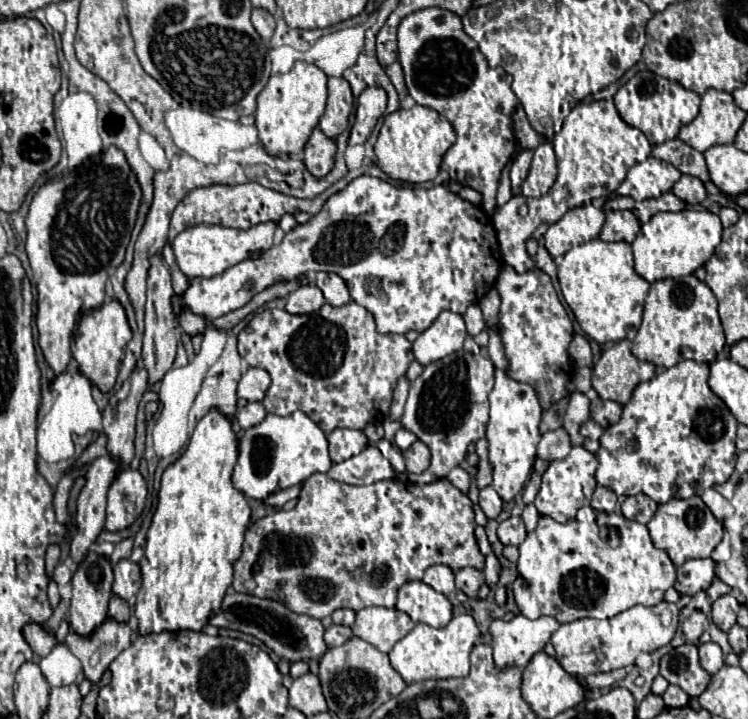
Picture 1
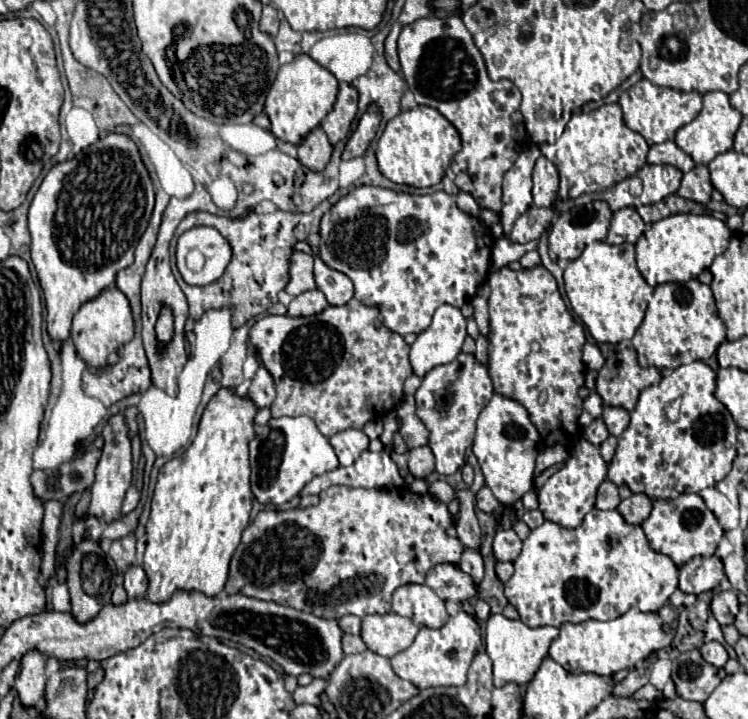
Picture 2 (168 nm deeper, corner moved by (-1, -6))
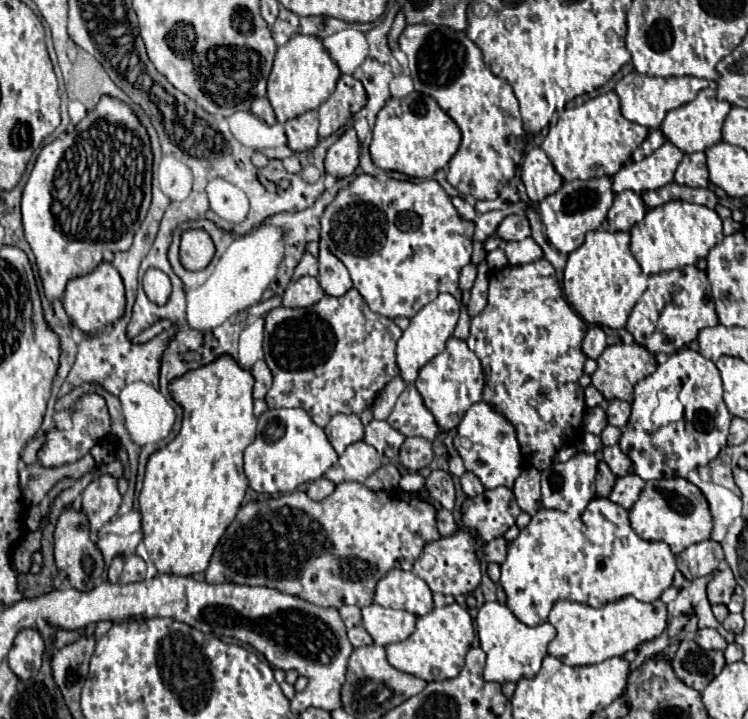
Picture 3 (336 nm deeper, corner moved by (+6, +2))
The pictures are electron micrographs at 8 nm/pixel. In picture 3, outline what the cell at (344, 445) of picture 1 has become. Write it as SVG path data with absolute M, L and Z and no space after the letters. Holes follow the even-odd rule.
M336 414L324 428L336 454L342 454L346 446L364 438L364 426L356 414Z

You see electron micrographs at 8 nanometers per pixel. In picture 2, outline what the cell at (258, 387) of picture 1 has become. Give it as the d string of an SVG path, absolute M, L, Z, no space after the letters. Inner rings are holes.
M263 366L257 370L255 378L251 380L247 398L249 398L257 408L265 408L265 406L271 406L271 404L273 404L273 400L275 400L275 384L273 384L271 374L269 374Z

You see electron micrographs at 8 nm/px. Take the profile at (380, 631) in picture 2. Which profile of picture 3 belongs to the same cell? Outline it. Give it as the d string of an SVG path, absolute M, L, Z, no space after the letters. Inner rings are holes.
M370 604L362 608L362 626L380 646L406 640L414 632L414 624L416 624L416 616L406 610L384 608L378 604Z

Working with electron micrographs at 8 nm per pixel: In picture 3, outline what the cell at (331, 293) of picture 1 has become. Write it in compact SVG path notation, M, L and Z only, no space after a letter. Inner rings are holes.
M320 244L320 274L318 282L330 296L344 296L352 288L350 274L346 266L326 248L326 244Z

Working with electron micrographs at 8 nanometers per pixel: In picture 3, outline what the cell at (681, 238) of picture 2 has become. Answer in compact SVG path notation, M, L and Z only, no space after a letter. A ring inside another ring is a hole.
M672 200L658 208L650 208L644 220L630 230L630 236L632 254L638 260L644 274L658 274L688 264L696 264L696 260L706 258L708 250L724 238L722 220L716 214L716 210L682 200Z

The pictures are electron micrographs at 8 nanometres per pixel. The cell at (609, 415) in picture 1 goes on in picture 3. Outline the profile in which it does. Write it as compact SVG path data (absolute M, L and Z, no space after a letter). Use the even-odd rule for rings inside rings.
M610 400L608 402L608 408L606 408L606 414L608 414L608 424L612 426L618 426L622 428L628 418L630 418L630 402L624 402L624 400Z

